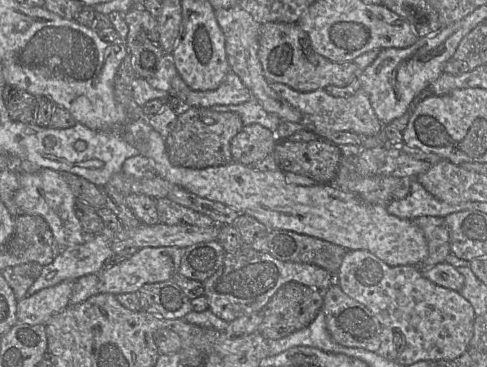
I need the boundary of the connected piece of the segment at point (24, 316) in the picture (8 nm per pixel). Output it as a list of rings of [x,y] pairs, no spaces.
[[[65,280],[41,289],[17,302],[17,322],[30,325],[44,324],[69,305],[74,281]]]

